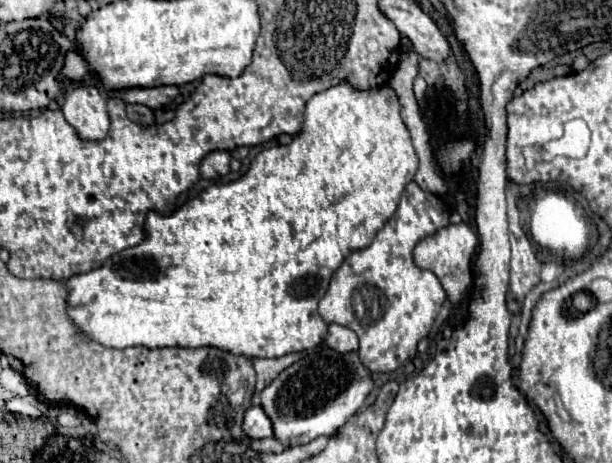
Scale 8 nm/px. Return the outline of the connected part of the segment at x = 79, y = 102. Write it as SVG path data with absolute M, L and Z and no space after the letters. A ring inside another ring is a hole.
M75 86L69 90L61 112L81 140L103 140L109 134L107 102L97 86Z

